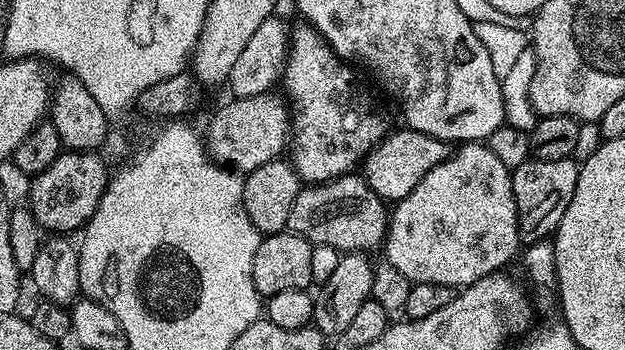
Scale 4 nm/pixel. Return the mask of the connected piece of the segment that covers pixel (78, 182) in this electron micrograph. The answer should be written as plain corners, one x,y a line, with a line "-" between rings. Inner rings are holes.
97,151
58,153
56,162
48,166
39,176
33,177
28,207
34,213
39,228
50,234
77,233
92,218
98,209
100,198
106,192
108,171
-
78,228
78,229
77,229
-
50,231
50,232
49,232

